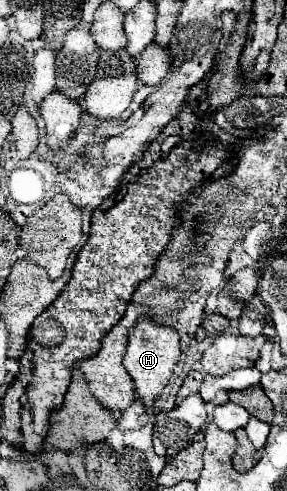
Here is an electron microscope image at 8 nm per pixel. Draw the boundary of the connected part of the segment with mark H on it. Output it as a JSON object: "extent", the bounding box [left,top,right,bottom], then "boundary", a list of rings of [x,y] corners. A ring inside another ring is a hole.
{"extent":[124,318,180,406],"boundary":[[[142,318],[138,328],[134,326],[130,330],[128,340],[130,342],[128,342],[128,352],[124,356],[124,366],[134,380],[136,396],[144,402],[144,406],[152,406],[152,402],[160,396],[162,388],[168,384],[168,378],[172,376],[172,368],[180,358],[180,336],[170,326],[162,326],[152,318]]]}

